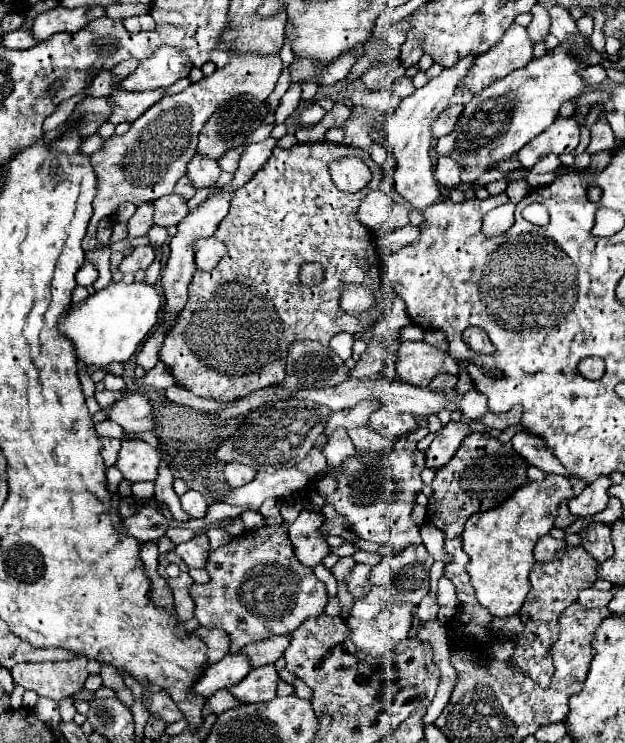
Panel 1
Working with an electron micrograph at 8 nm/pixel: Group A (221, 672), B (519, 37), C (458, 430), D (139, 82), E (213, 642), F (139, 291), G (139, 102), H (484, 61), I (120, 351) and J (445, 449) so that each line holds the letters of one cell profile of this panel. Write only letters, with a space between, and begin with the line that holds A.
A
B H
C J
D
E
F I
G

